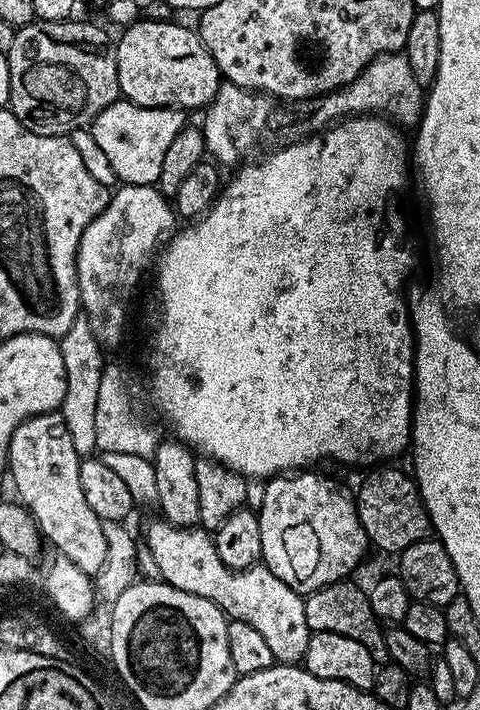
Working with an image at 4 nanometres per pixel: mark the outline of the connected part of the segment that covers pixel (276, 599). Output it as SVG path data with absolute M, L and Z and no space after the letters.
M156 518L149 526L146 550L154 558L163 583L214 602L229 620L254 626L254 630L266 638L277 664L299 665L303 661L312 637L312 631L306 626L304 596L286 586L286 582L263 563L257 562L243 570L230 569L218 558L216 541L205 529L175 528L163 518Z

